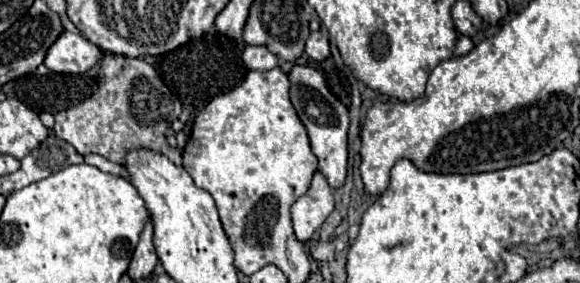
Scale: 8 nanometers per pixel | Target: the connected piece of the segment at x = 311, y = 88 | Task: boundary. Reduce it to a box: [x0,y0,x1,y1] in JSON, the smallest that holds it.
[288,65,348,189]

